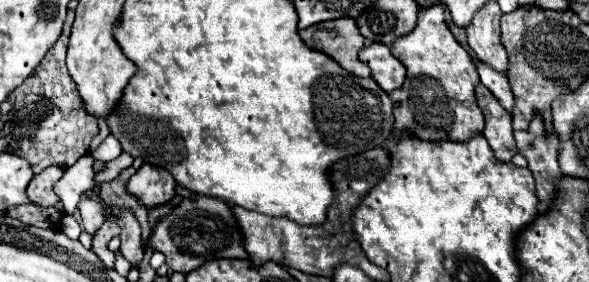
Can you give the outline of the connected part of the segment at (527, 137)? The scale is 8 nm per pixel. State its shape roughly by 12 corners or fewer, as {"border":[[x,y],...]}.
{"border":[[536,112],[528,130],[514,132],[536,180],[538,212],[554,198],[558,136]]}

